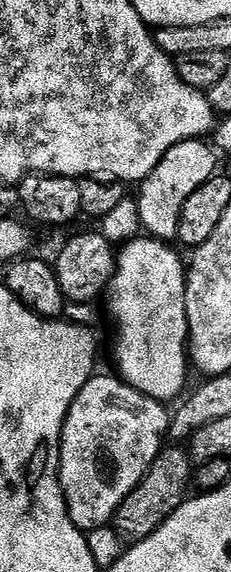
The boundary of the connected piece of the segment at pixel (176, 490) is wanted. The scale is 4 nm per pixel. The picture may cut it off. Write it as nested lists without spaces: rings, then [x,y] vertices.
[[[166,447],[162,449],[159,455],[156,456],[155,463],[148,469],[148,473],[141,481],[139,488],[132,491],[119,505],[119,509],[114,518],[114,527],[117,533],[120,534],[121,540],[133,545],[141,542],[142,539],[149,538],[170,515],[174,515],[174,511],[178,511],[178,507],[184,505],[190,493],[188,484],[190,487],[193,481],[194,462],[190,456],[189,450],[184,447]]]

